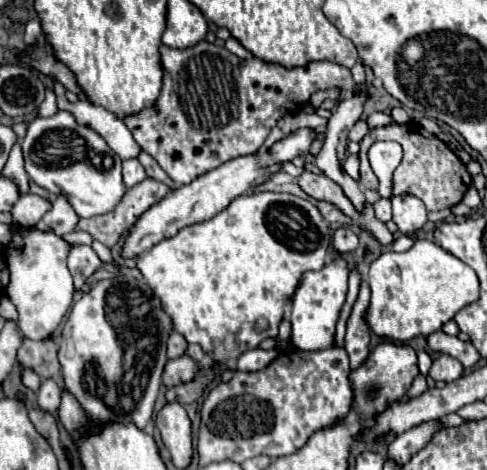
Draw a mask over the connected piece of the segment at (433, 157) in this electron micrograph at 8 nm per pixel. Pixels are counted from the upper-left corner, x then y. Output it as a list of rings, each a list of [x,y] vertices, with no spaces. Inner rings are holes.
[[[395,123],[395,125],[371,129],[361,141],[359,181],[367,189],[377,189],[377,185],[379,185],[379,179],[375,177],[375,173],[369,165],[369,159],[367,159],[367,151],[375,141],[397,141],[401,147],[405,147],[401,165],[397,167],[397,171],[393,175],[393,193],[395,195],[415,195],[415,197],[419,197],[425,203],[427,211],[439,211],[439,209],[447,209],[447,207],[457,205],[471,185],[469,171],[465,169],[465,165],[459,161],[459,157],[441,139],[437,139],[435,135],[431,135],[429,131],[425,131],[417,123],[407,123],[407,125],[397,125]]]

